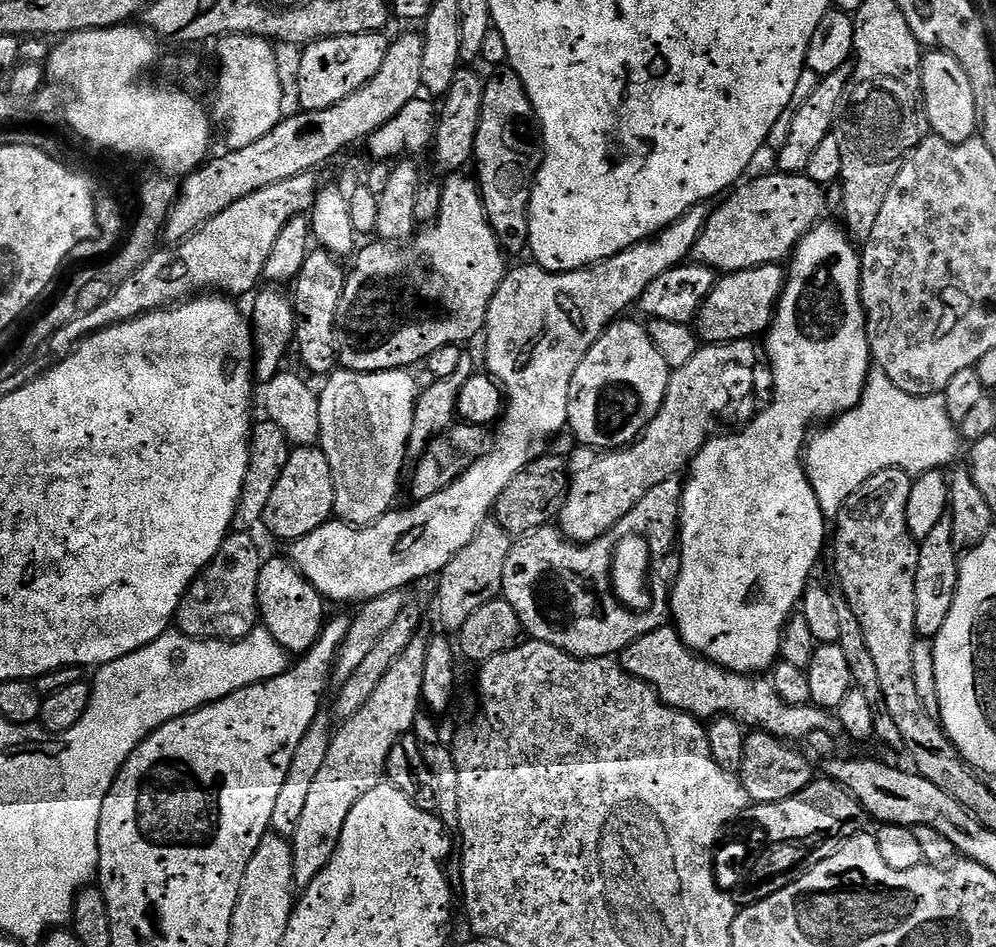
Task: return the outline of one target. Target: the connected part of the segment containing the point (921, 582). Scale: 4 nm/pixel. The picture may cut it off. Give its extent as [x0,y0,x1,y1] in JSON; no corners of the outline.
[914,519,961,638]

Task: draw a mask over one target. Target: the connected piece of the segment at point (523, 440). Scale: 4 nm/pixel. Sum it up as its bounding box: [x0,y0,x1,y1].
[286,207,706,604]

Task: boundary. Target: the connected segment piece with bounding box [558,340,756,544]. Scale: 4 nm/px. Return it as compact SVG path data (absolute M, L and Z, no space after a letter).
M735 340L729 344L704 344L686 362L686 366L675 369L668 377L666 394L658 414L645 426L643 434L627 448L601 450L576 446L567 457L568 462L568 496L560 507L558 527L567 539L574 544L589 544L605 536L610 529L658 482L679 477L691 465L692 460L702 450L702 446L717 431L719 424L743 426L752 419L752 383L756 380L756 348L752 340Z

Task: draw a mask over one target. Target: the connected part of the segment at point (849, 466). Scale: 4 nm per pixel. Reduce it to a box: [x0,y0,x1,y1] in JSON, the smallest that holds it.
[802,367,962,518]

